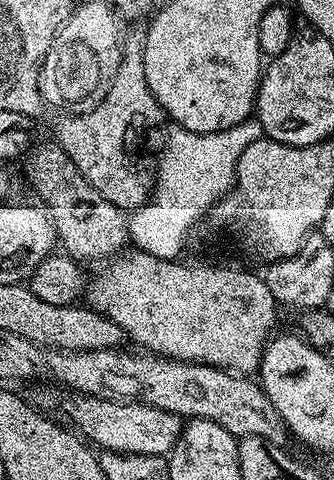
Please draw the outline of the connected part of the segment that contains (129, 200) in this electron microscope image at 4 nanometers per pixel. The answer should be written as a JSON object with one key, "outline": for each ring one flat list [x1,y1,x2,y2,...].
{"outline":[[128,34,123,41,123,59,111,82,109,93,92,111,71,113,59,123,59,146,69,153,69,161,81,169,81,177,124,213,144,207,151,198,156,176,135,156,131,147,123,147,135,139,135,131,147,131,164,122,163,106,153,97,149,81,145,81,143,35]]}

